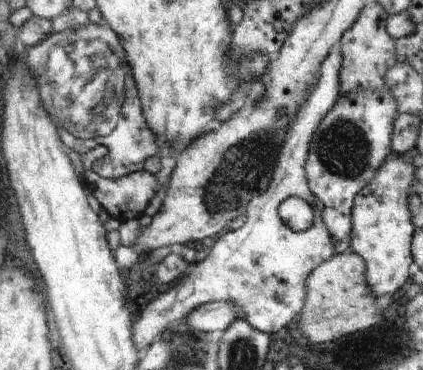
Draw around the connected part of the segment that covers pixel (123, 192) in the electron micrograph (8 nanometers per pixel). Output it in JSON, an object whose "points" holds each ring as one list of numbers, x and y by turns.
{"points":[[104,146,95,147,87,151,84,155,81,155,84,176,86,177,84,185,90,189,94,197,98,200,98,203,114,219,125,222,132,218,140,218,144,215,144,210,148,207,148,203,152,201,153,197,156,197,156,192,161,187,158,184,158,180,156,180,156,176,152,175,149,171,140,170,139,172,134,172,121,178,103,178,92,170,92,165,94,165,94,161,102,159,105,155,108,155,108,148]]}

